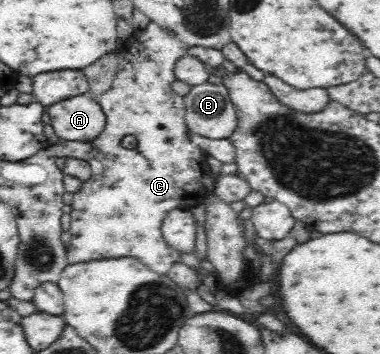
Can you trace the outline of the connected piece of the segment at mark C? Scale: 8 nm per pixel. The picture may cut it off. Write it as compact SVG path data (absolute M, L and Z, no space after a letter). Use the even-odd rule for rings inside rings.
M151 21L147 27L134 30L124 40L123 47L126 52L121 52L121 61L112 85L96 97L105 112L107 123L101 136L91 142L87 159L91 164L91 175L85 180L83 189L75 192L71 199L71 240L70 250L66 254L70 262L133 257L150 270L168 275L171 266L181 261L181 257L161 229L165 216L172 209L189 210L205 205L211 192L205 185L205 179L212 173L207 164L207 155L200 145L191 142L184 97L173 91L173 83L178 80L177 63L190 54L190 45ZM127 135L133 135L137 141L133 149L121 146L122 138Z

